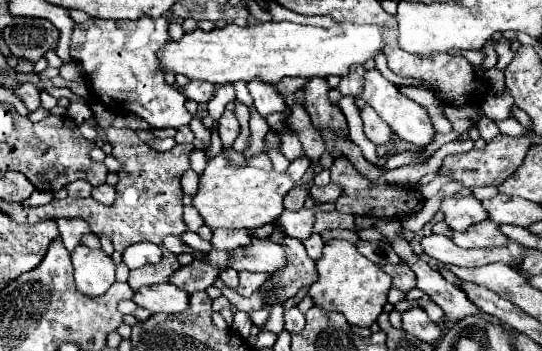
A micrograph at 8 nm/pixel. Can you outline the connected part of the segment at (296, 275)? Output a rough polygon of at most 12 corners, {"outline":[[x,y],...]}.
{"outline":[[285,239],[287,267],[263,289],[267,303],[293,297],[317,279],[315,261]]}

